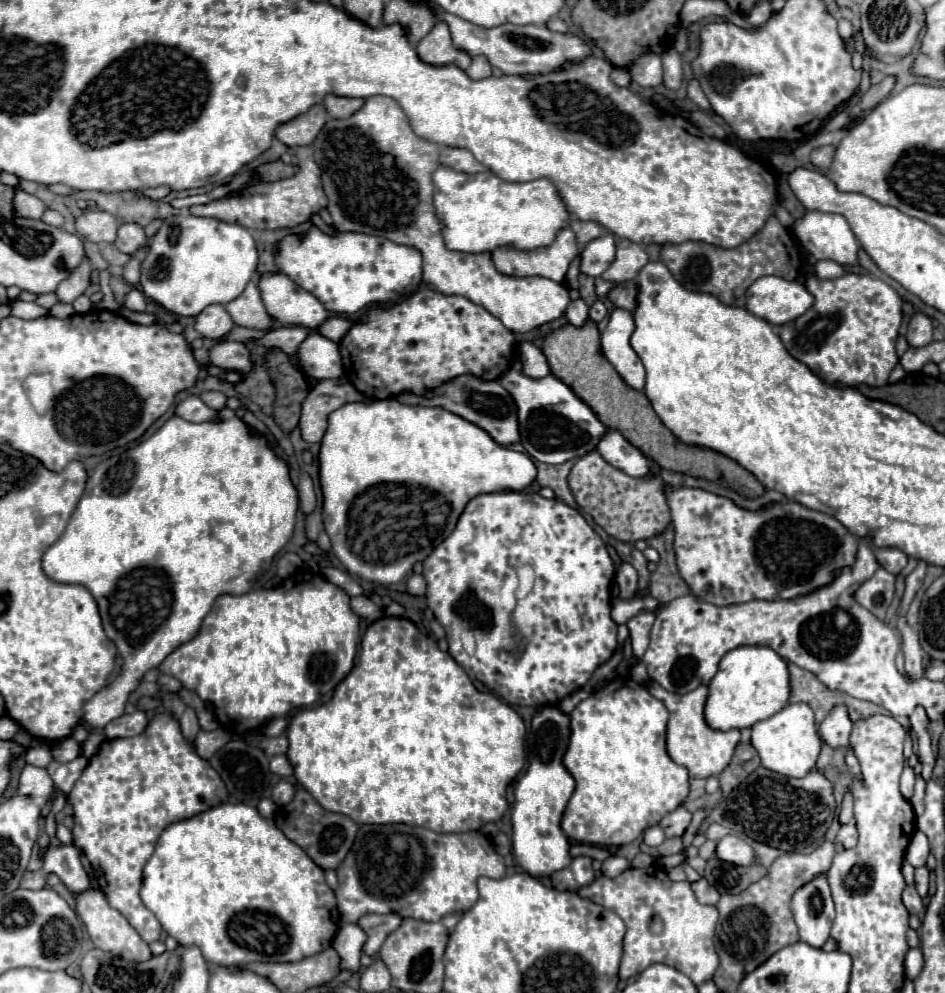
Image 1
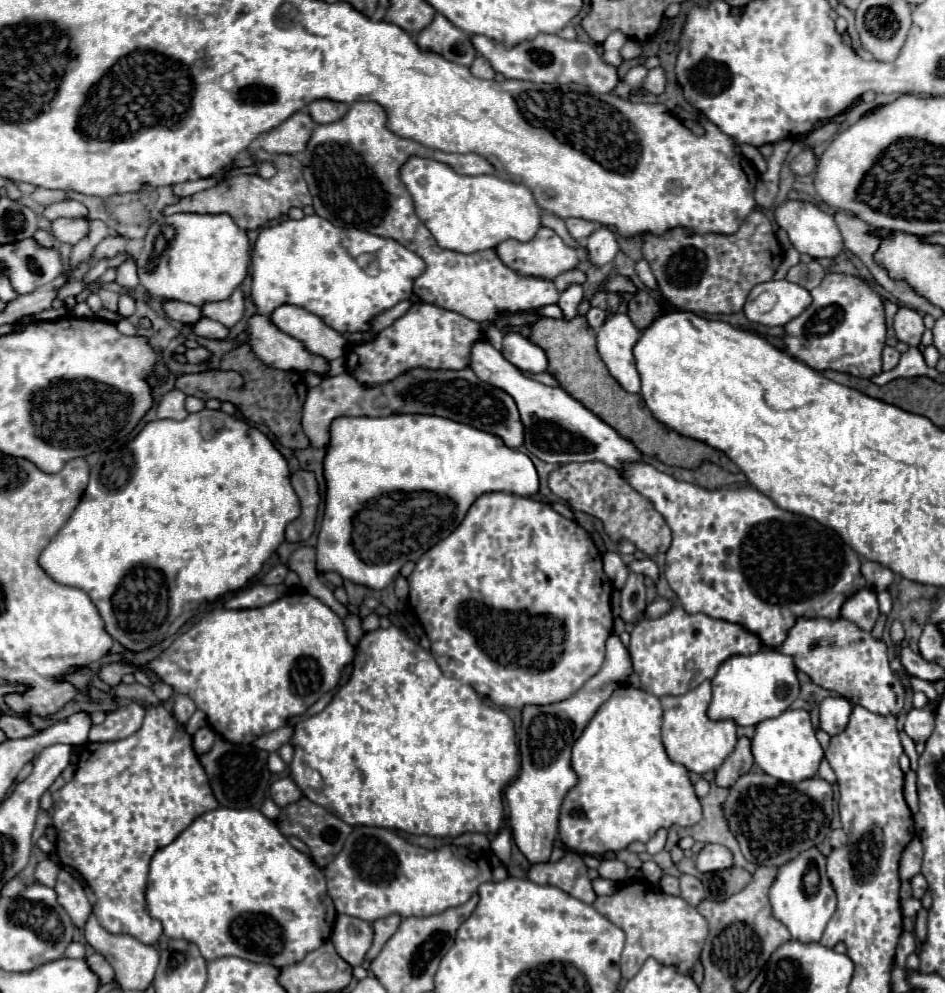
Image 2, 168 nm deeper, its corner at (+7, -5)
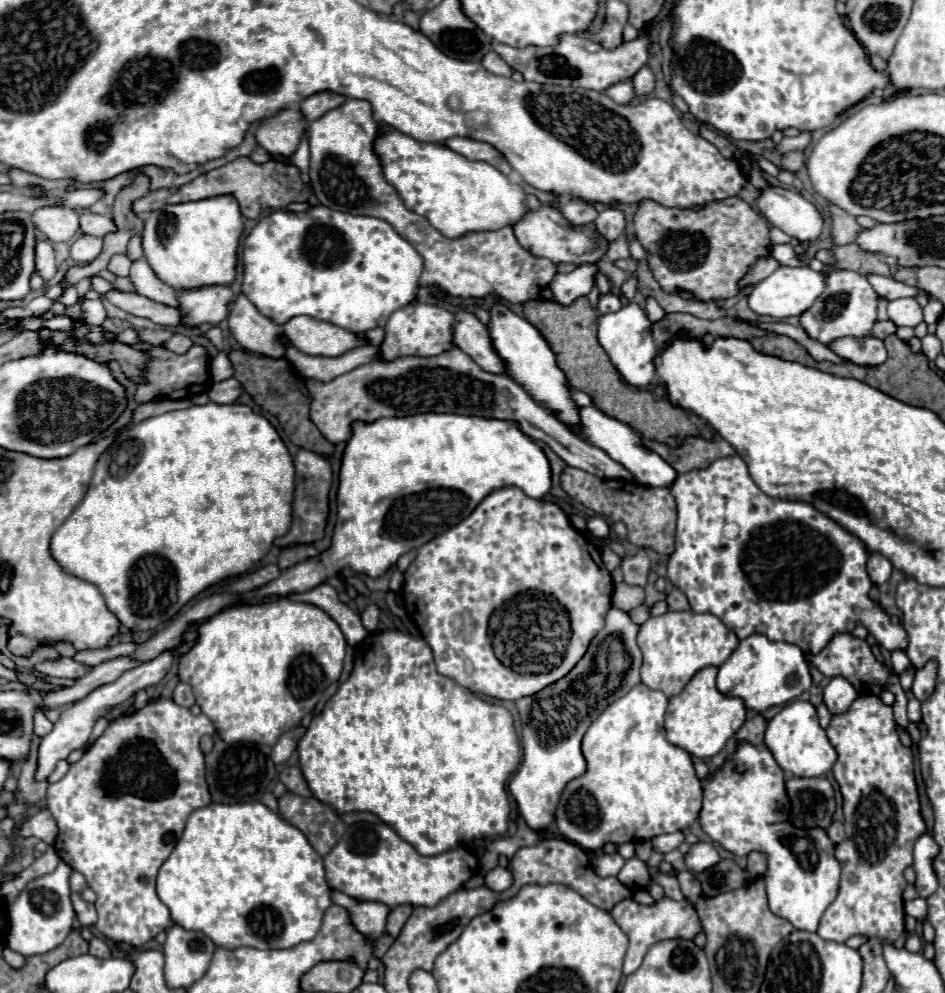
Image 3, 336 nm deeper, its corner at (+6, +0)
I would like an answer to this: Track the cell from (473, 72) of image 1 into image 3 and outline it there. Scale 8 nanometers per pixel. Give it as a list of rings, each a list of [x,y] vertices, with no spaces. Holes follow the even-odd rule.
[[[494,51],[486,53],[486,57],[482,59],[482,65],[484,65],[484,69],[488,69],[488,71],[494,73],[494,75],[510,77],[510,75],[514,73],[514,69],[512,69],[512,67],[498,55],[498,53],[494,53]]]

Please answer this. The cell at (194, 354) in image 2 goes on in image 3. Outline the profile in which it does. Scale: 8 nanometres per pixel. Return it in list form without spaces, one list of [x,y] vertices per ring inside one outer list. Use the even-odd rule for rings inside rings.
[[[176,333],[176,335],[172,335],[172,337],[164,343],[164,347],[170,349],[170,351],[174,351],[174,353],[186,353],[186,351],[192,347],[192,339],[186,337],[186,335]]]

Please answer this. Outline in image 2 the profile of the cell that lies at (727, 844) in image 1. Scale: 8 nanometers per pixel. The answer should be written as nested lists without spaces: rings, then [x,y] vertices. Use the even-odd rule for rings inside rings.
[[[707,844],[697,854],[697,870],[699,872],[715,872],[733,866],[733,854],[729,848],[721,844]]]

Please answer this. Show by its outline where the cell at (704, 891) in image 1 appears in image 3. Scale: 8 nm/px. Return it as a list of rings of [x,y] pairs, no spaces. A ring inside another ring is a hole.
[[[688,871],[680,873],[680,887],[682,887],[684,897],[686,897],[692,905],[694,905],[694,903],[700,899],[700,895],[702,895],[702,889],[700,889],[698,879],[696,879],[692,873],[688,873]]]

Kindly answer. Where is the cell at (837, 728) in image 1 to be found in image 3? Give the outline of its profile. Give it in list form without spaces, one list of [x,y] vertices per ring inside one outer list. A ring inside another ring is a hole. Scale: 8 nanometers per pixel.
[[[832,677],[832,681],[824,687],[824,703],[828,705],[832,715],[844,713],[856,697],[858,697],[856,689],[844,677]]]

